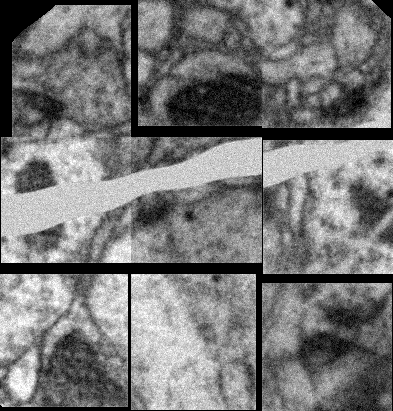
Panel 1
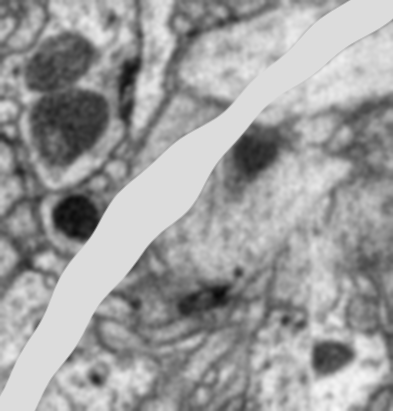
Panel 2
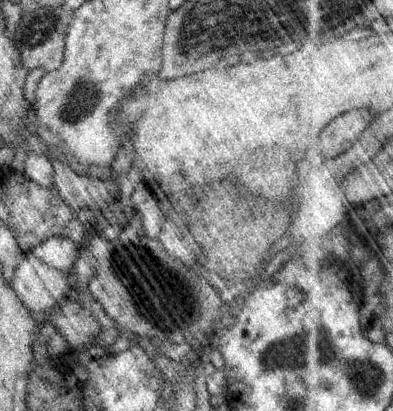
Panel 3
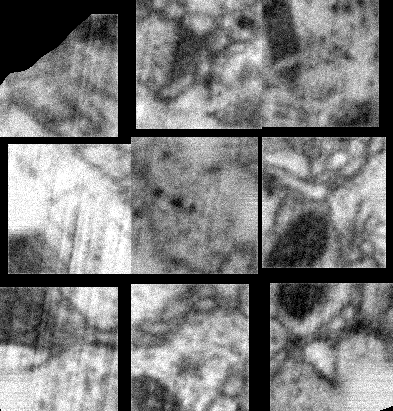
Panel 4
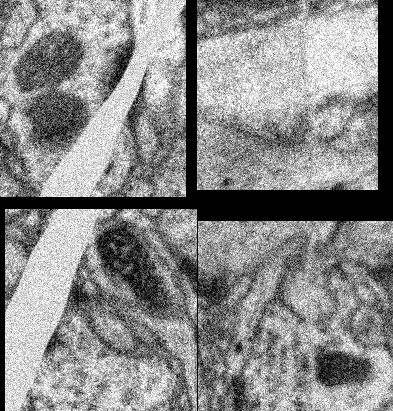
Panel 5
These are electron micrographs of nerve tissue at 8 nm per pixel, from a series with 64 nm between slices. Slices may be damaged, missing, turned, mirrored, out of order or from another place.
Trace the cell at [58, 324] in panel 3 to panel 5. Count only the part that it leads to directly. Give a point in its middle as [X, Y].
[116, 332]

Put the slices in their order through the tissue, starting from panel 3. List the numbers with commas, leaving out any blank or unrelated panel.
3, 1, 4, 5, 2

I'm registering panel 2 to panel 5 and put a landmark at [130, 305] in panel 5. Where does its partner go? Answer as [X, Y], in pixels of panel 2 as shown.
[122, 307]

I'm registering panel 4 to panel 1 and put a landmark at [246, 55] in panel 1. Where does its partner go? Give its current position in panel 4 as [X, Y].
[347, 238]

